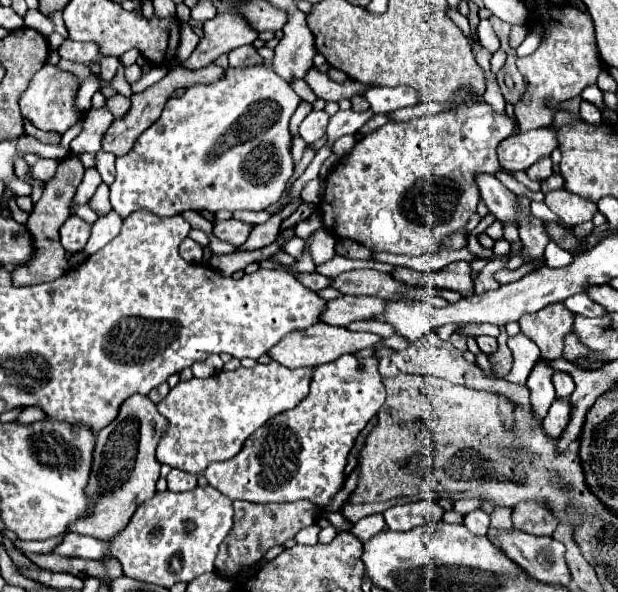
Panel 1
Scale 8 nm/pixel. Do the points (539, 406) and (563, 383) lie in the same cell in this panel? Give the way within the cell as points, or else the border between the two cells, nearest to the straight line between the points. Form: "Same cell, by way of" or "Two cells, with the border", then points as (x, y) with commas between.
Two cells, with the border (556, 372), (553, 374), (552, 377), (554, 391), (556, 392), (556, 398)

